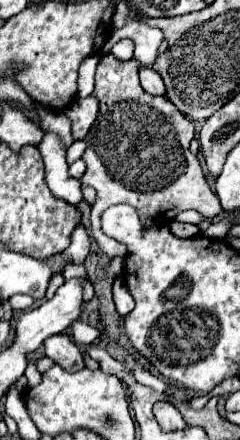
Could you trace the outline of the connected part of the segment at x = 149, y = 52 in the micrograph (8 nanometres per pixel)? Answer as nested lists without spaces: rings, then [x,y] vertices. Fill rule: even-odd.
[[[130,19],[122,29],[114,29],[112,35],[108,37],[108,41],[102,47],[102,53],[108,53],[120,39],[132,39],[136,45],[134,51],[134,59],[142,65],[142,67],[154,67],[156,57],[158,57],[158,47],[162,43],[162,31],[156,27],[148,27],[136,19]]]

